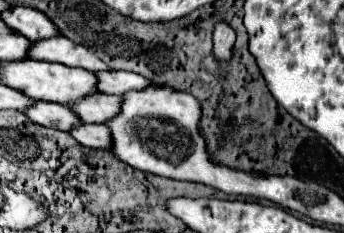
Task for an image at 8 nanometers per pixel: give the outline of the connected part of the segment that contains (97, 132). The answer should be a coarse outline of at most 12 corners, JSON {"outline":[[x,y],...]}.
{"outline":[[82,124],[70,134],[88,148],[112,148],[102,124]]}

